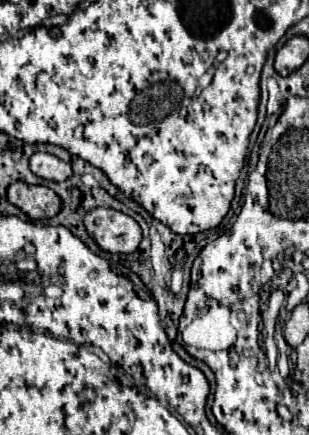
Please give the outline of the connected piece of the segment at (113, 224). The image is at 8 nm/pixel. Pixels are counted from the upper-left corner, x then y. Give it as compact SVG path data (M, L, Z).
M94 208L86 214L84 226L96 244L106 252L130 254L138 250L142 230L138 222L112 208Z

